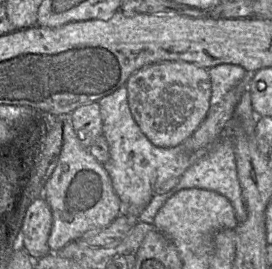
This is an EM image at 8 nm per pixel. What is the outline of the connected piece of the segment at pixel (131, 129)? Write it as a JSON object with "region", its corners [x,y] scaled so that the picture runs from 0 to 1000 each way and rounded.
{"region":[[[449,320],[360,375],[375,439],[375,506],[393,520],[401,595],[375,610],[412,695],[456,770],[533,770],[610,673],[662,662],[676,639],[761,569],[761,554],[695,558],[680,524],[632,550],[563,539],[489,442],[467,372],[467,327]]]}

